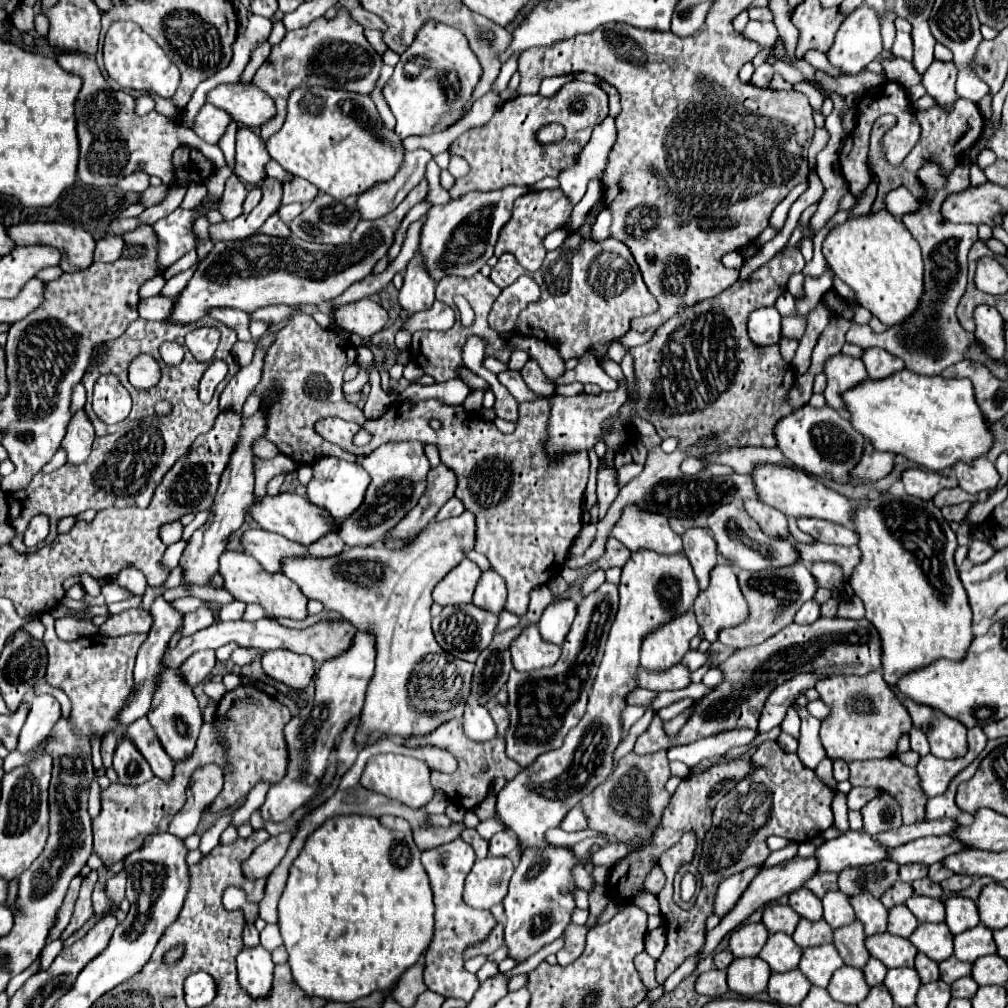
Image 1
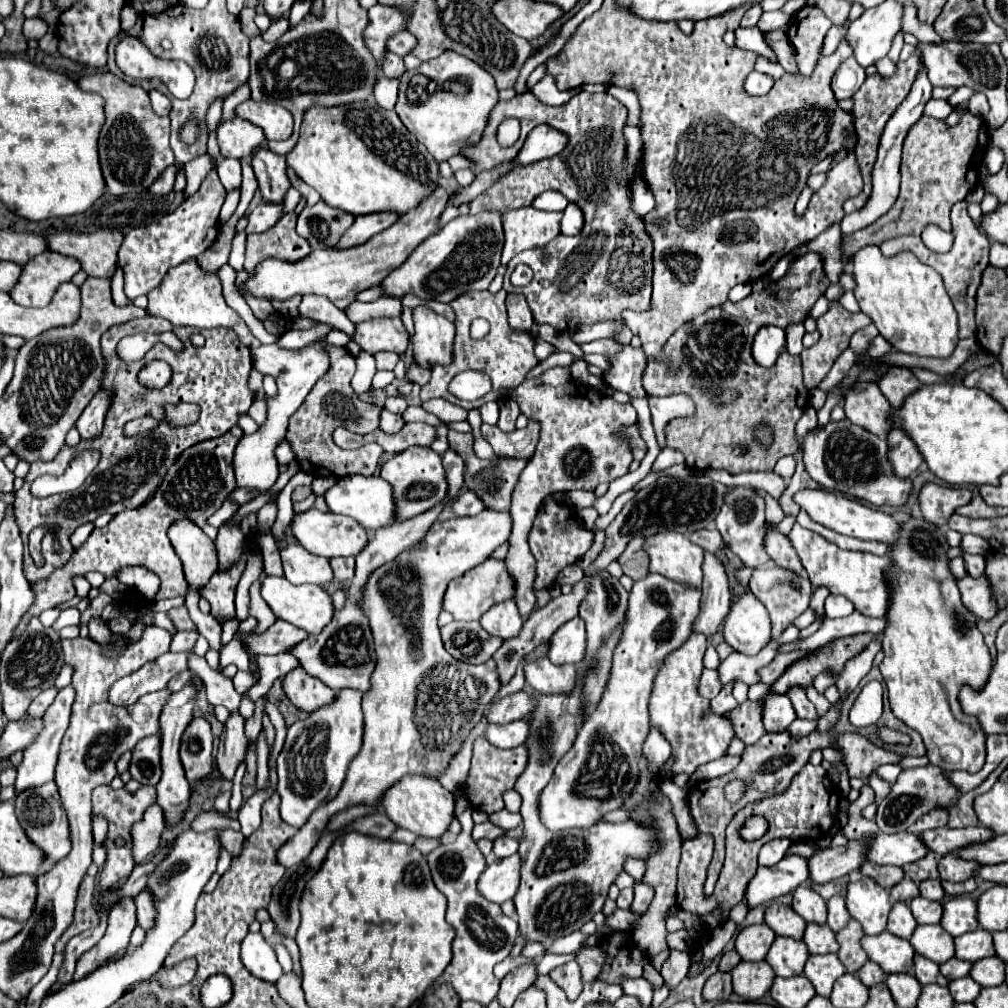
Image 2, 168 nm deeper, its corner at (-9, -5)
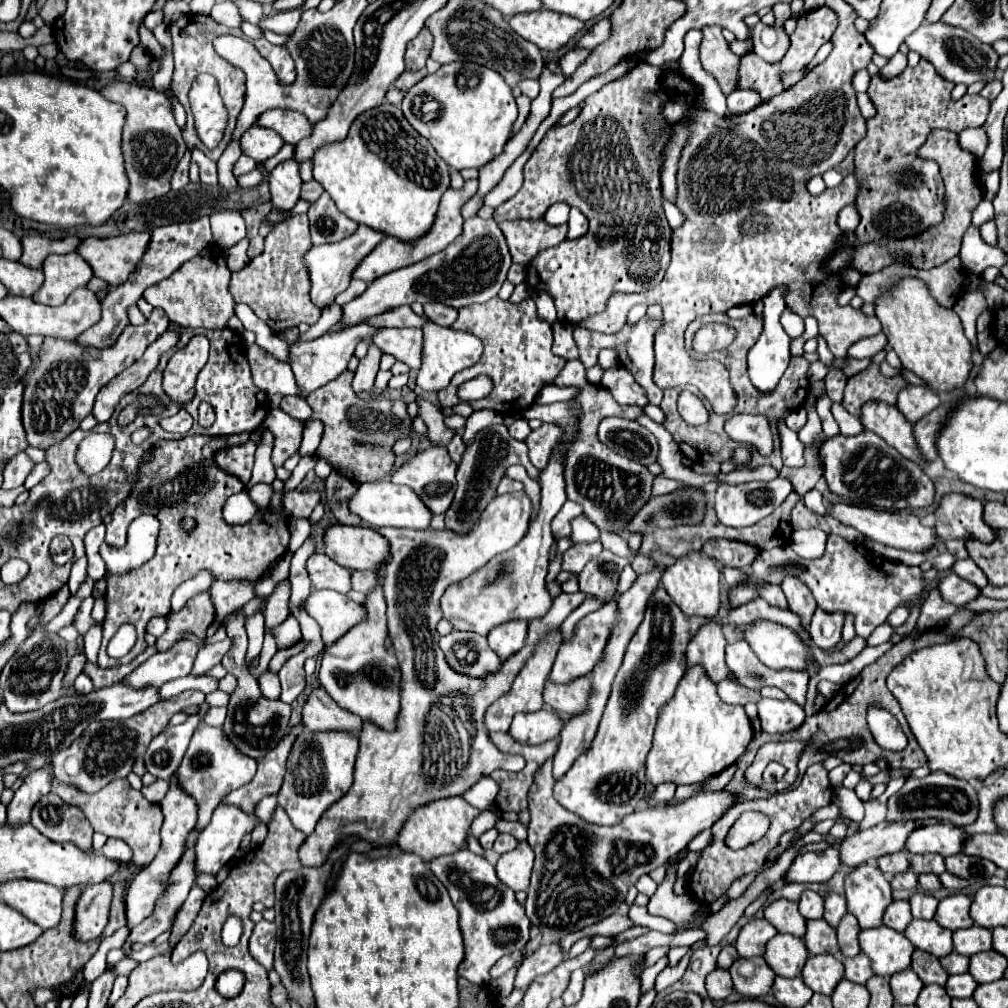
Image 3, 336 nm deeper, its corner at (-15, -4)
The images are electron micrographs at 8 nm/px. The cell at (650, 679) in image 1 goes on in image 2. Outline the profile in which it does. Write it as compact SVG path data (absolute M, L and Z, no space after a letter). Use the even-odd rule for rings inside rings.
M704 669L702 675L700 675L700 683L698 683L698 693L706 699L714 699L718 693L720 693L720 681L718 681L718 675L716 671L712 669Z

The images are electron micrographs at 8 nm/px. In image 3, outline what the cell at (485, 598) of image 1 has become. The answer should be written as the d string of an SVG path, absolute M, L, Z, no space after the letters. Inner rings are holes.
M514 620L508 624L500 624L500 628L494 628L488 634L488 644L498 654L500 662L506 662L512 654L524 648L526 634L528 634L528 624L524 624L524 620Z

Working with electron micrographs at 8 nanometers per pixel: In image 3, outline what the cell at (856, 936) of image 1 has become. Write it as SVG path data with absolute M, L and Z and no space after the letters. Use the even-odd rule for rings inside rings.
M846 914L846 916L840 920L840 924L836 926L838 944L840 944L840 950L842 950L844 956L856 956L856 954L860 952L858 932L860 932L858 920L856 920L852 914Z

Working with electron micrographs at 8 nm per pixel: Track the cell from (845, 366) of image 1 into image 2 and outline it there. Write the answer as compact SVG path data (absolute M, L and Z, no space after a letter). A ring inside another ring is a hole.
M854 383L852 389L844 395L844 411L846 419L850 419L854 425L862 425L874 435L890 431L890 425L886 425L890 403L876 383Z

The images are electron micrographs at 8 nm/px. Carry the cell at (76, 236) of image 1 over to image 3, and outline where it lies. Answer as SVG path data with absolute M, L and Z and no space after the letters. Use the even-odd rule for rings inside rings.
M130 232L114 238L86 238L78 254L92 266L94 276L106 280L112 288L128 280L146 254L150 232Z

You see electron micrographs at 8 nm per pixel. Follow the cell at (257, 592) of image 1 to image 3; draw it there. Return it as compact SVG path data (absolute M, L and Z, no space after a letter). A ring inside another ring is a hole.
M314 590L306 600L308 614L322 630L324 646L334 644L350 628L366 620L366 608L332 590Z

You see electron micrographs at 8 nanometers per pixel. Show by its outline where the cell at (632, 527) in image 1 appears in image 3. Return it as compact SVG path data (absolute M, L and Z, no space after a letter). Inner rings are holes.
M692 552L692 556L678 558L674 566L668 568L662 580L664 590L672 598L672 602L684 612L686 618L692 616L716 616L720 610L720 570L712 558L704 558L702 552Z

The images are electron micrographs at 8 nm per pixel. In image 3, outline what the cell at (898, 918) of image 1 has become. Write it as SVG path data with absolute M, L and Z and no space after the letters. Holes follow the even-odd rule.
M892 900L884 912L884 924L894 928L896 932L904 932L904 928L912 922L912 914L906 900Z

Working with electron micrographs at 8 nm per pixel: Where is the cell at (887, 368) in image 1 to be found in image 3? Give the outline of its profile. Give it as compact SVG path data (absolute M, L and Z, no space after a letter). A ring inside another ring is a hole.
M906 386L898 396L898 410L908 422L916 424L922 416L940 406L940 398L926 386Z

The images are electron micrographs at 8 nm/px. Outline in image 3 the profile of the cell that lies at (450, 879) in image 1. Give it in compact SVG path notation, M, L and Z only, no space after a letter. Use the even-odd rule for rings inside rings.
M468 848L432 860L430 870L446 886L454 906L460 912L460 930L464 936L466 956L460 964L460 976L476 986L490 986L490 968L494 962L510 952L522 950L530 940L530 920L524 914L524 906L518 904L514 890L502 884L494 872L494 866L484 858L472 854Z

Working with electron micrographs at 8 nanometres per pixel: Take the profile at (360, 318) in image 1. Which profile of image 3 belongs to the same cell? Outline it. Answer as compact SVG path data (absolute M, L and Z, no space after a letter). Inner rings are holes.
M384 328L374 336L374 344L384 354L392 354L414 370L422 364L422 342L424 334L418 328Z

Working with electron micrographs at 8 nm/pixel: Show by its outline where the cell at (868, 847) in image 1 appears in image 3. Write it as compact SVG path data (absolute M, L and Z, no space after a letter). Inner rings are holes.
M938 822L938 824L916 828L916 832L912 832L908 838L906 850L910 854L936 852L942 856L950 856L950 854L960 854L968 838L970 834L964 828Z

